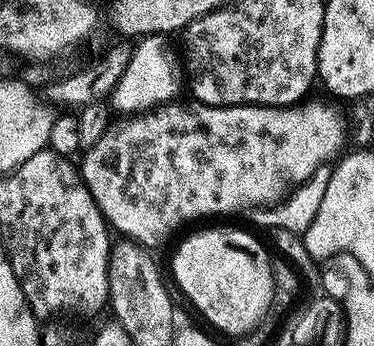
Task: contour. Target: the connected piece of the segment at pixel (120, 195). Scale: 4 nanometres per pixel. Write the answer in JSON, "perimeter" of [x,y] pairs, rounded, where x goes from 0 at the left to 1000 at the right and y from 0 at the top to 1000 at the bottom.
{"perimeter":[[[842,277],[789,295],[783,306],[564,306],[521,289],[481,292],[449,292],[398,318],[321,335],[313,353],[310,344],[291,350],[283,382],[273,382],[257,413],[222,436],[209,468],[209,488],[225,512],[230,543],[241,566],[251,566],[262,601],[278,618],[281,642],[307,673],[313,665],[321,682],[334,682],[388,717],[433,708],[479,653],[492,653],[500,642],[524,642],[532,630],[567,630],[575,618],[631,618],[639,607],[674,613],[687,601],[714,601],[757,584],[837,497],[896,471],[925,434],[920,419],[930,410],[930,353],[920,344],[917,324],[877,295],[853,295]]]}

